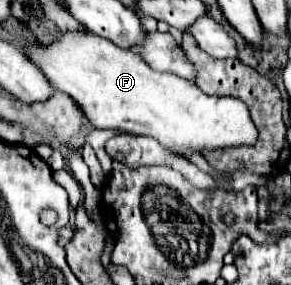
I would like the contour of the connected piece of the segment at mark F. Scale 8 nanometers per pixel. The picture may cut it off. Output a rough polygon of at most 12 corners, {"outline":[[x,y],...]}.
{"outline":[[66,32],[24,52],[94,128],[176,156],[254,146],[240,100]]}

